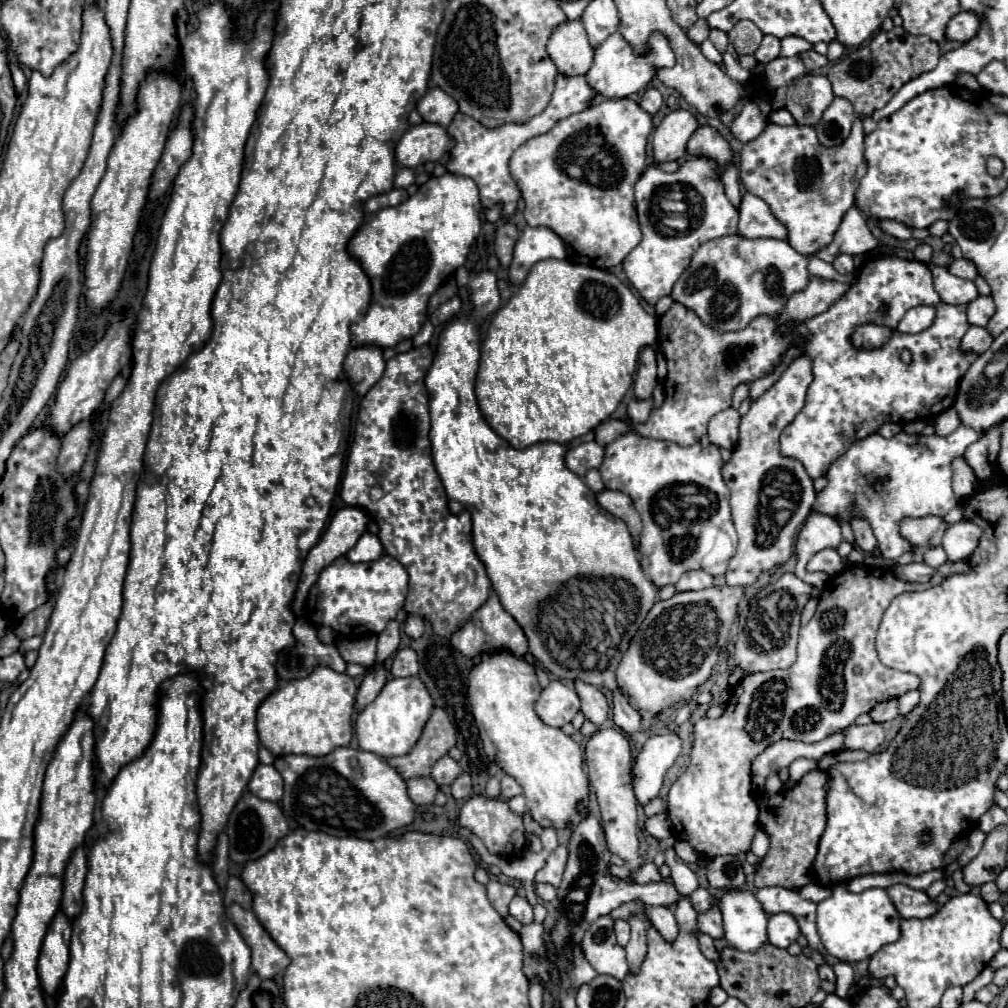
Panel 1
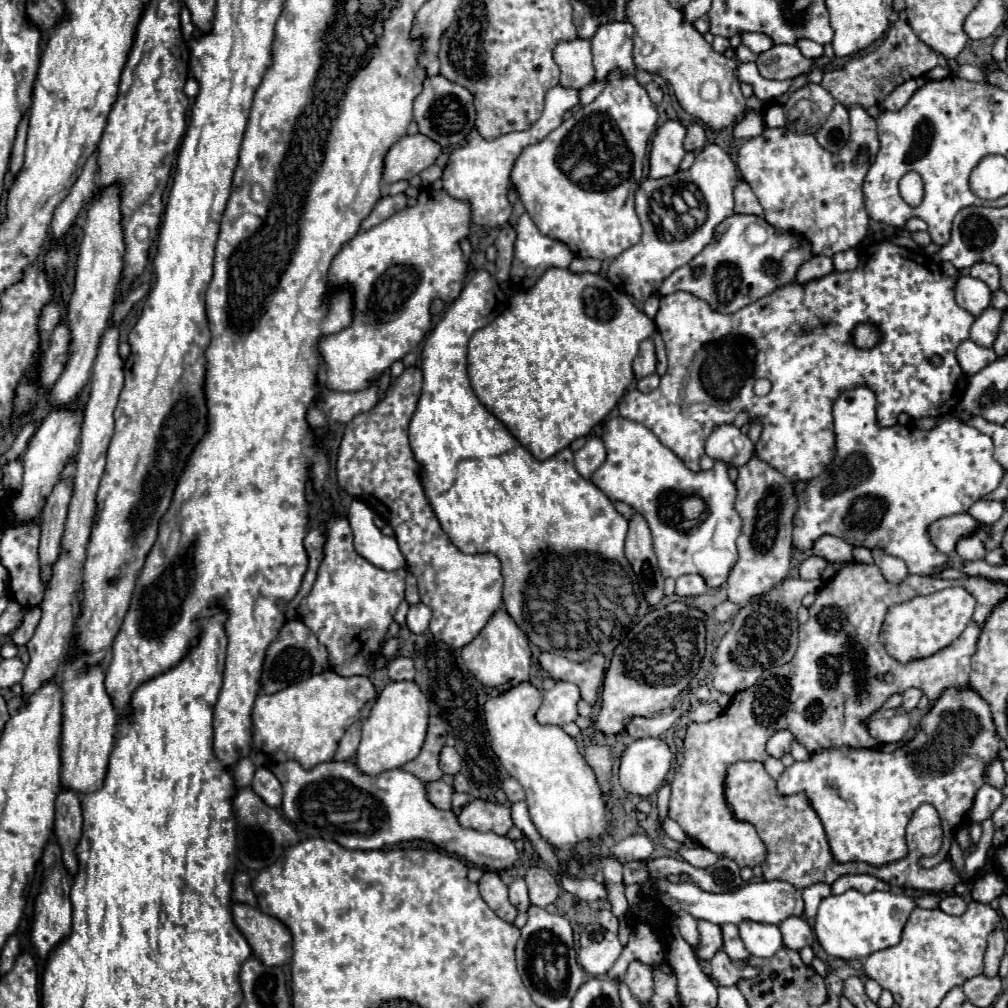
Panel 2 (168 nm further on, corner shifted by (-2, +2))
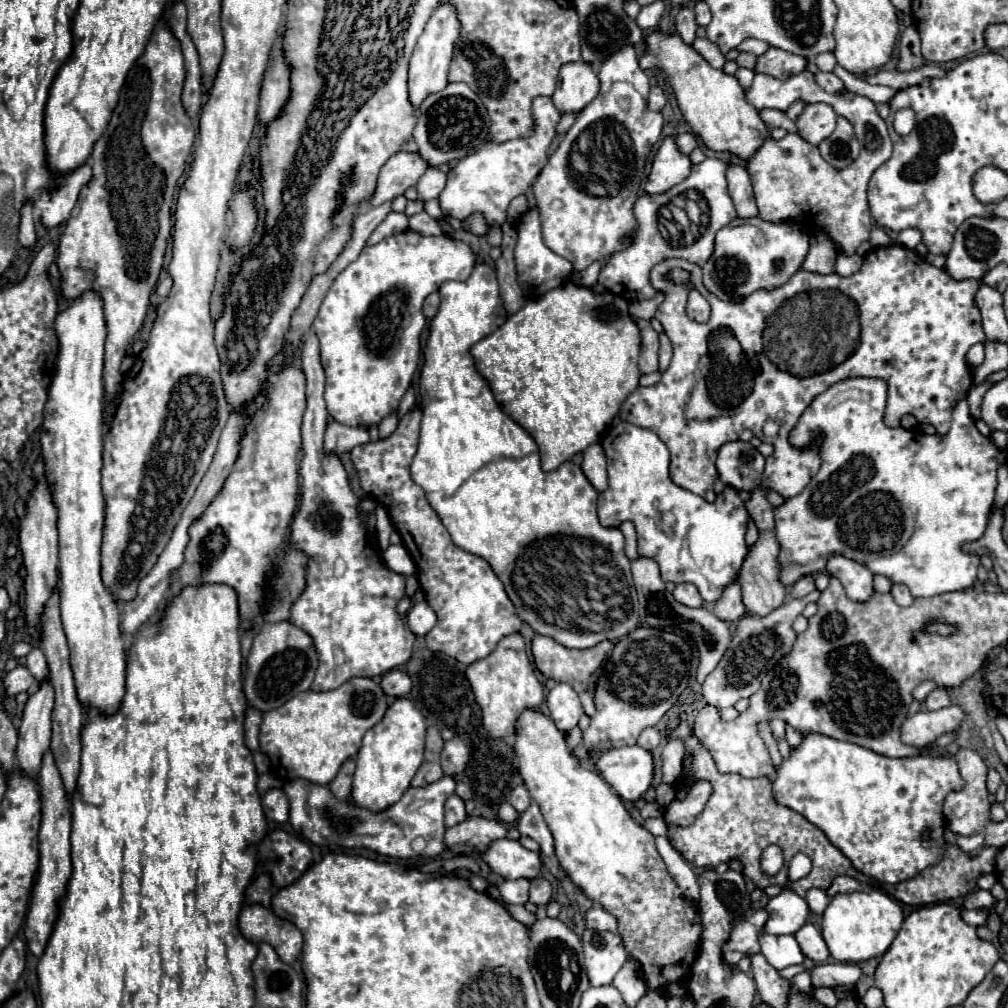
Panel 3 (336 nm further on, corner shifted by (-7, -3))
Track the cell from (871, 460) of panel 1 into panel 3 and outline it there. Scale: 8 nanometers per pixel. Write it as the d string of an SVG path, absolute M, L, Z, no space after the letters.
M849 377L833 383L799 417L789 433L795 449L817 447L821 469L807 487L775 507L775 539L779 543L779 579L791 585L805 575L825 571L831 553L865 565L873 575L887 577L893 585L909 587L913 597L933 597L973 587L979 555L965 553L963 545L981 539L993 511L999 449L983 437L969 413L967 399L953 409L947 435L927 435L883 423L887 383L875 377Z

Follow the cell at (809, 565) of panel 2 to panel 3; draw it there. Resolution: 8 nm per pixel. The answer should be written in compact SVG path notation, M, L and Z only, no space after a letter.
M811 575L799 579L795 585L793 585L793 591L791 591L791 599L799 599L799 597L805 597L807 593L811 593L815 589L815 581Z

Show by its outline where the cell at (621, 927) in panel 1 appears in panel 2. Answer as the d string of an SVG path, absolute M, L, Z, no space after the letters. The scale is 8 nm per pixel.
M600 910L600 912L598 912L598 922L600 922L604 928L612 930L614 934L618 934L620 922L618 922L618 918L612 914L612 910Z

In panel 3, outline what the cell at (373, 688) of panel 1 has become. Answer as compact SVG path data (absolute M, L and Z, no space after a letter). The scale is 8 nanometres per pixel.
M347 759L343 767L339 769L337 777L329 783L329 789L337 799L347 799L351 793L351 783L353 783L353 773L355 773L355 759Z

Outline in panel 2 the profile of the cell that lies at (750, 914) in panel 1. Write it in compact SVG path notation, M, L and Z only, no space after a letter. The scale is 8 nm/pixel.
M740 922L738 926L744 948L758 958L770 958L776 950L782 948L782 934L778 926L762 922Z

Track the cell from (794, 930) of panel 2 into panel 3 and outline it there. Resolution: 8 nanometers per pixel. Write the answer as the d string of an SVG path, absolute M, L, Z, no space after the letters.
M813 923L803 925L803 927L795 933L795 939L797 939L801 951L803 951L809 959L813 959L815 963L823 963L823 961L829 957L829 949L827 949L827 945L825 945L819 929L817 929Z

